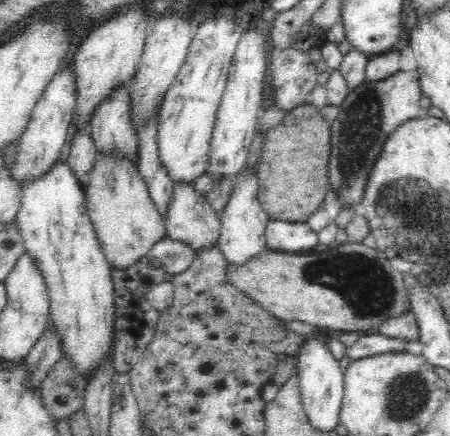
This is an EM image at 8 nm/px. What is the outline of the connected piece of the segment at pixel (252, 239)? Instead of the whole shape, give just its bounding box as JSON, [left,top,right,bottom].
[217,163,270,263]

